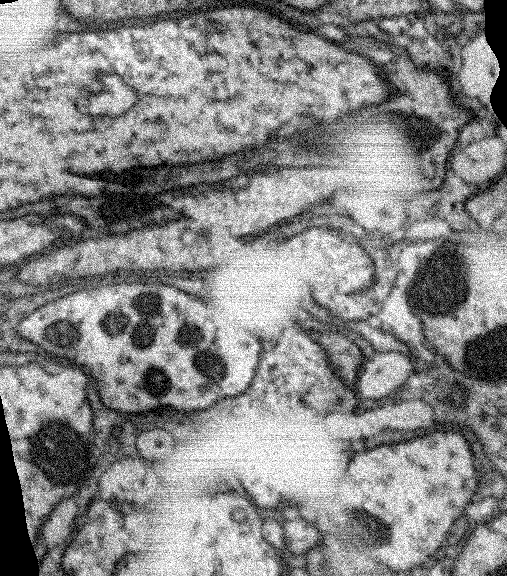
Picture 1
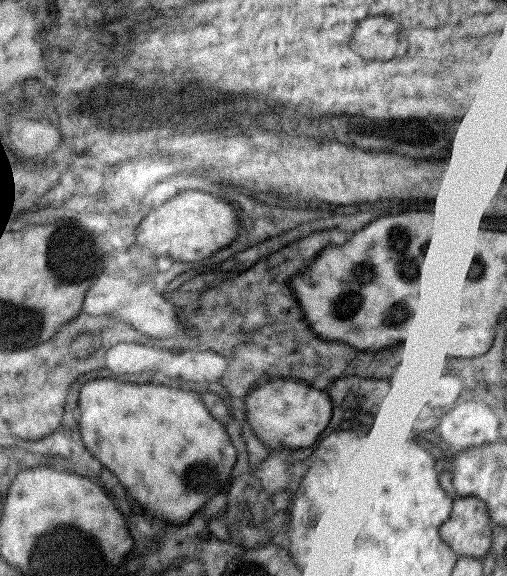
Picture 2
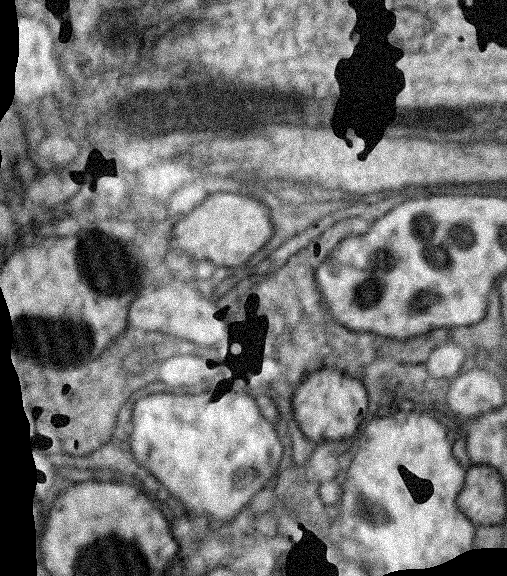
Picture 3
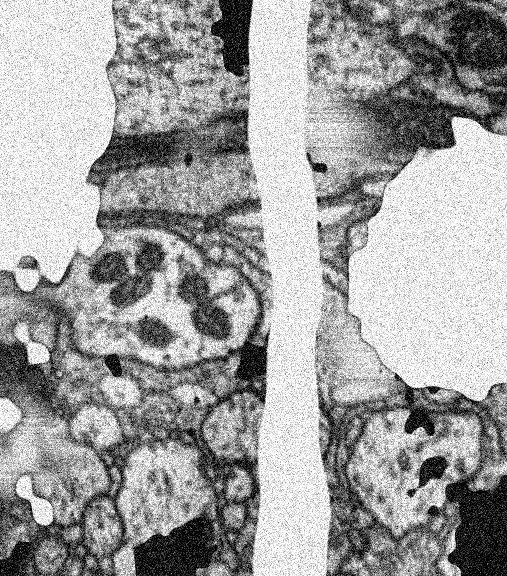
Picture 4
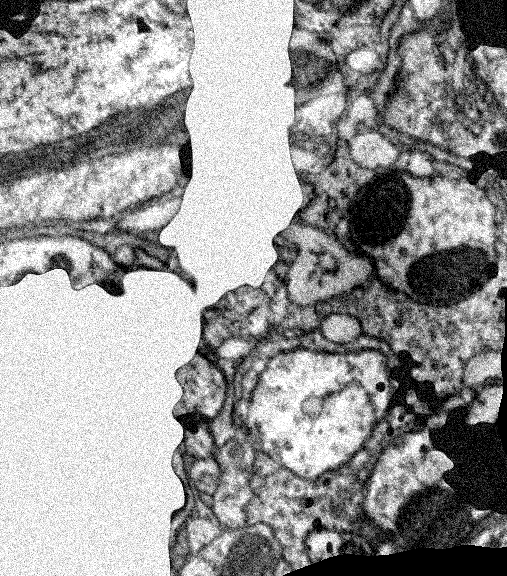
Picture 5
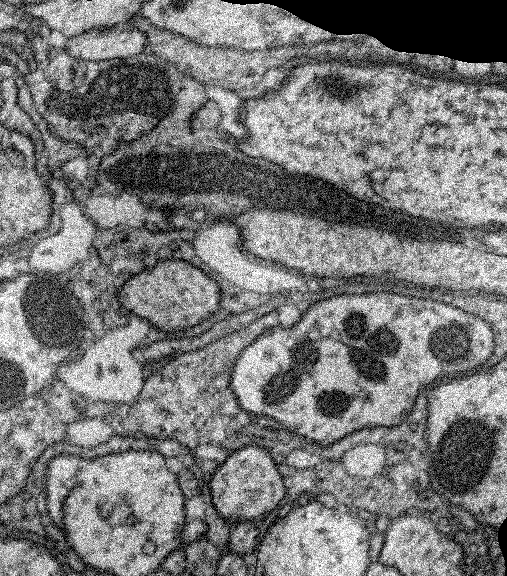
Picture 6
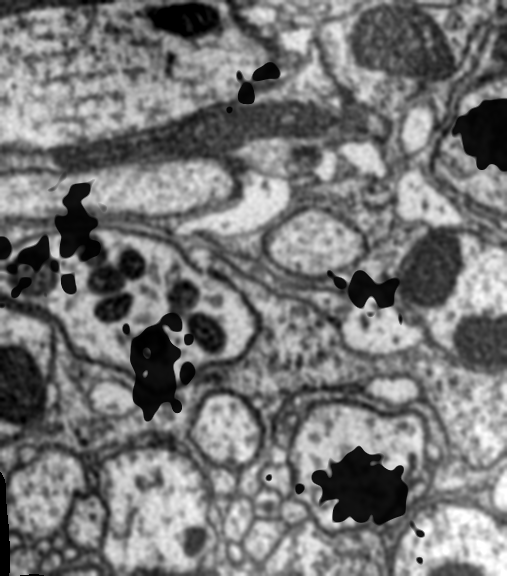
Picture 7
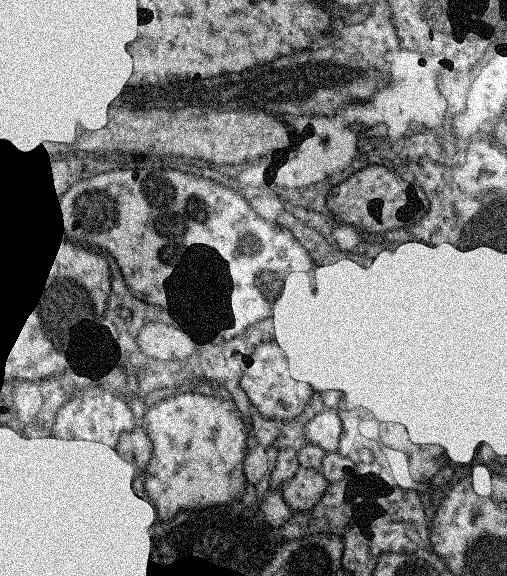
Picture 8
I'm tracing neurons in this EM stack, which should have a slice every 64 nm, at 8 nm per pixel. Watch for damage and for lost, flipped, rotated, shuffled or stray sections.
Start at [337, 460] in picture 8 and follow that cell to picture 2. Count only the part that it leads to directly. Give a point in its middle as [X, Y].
[217, 507]

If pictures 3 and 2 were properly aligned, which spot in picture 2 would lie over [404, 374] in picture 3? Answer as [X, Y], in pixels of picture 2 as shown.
[370, 389]

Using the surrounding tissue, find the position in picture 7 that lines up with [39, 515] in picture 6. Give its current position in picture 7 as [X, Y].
[433, 475]

